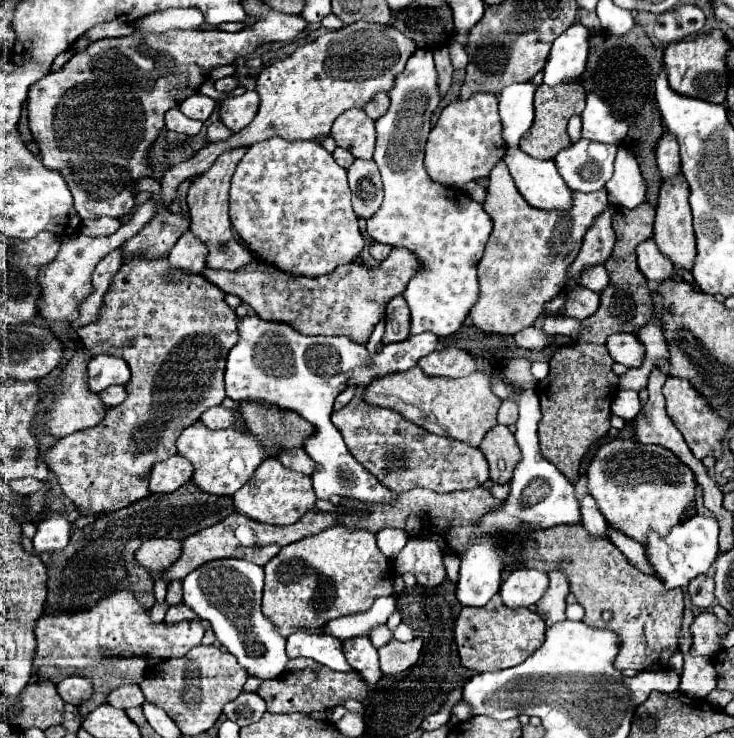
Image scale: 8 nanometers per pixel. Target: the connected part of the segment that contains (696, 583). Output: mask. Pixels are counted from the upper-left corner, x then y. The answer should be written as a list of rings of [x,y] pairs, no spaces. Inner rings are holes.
[[[698,575],[690,581],[688,593],[692,597],[692,603],[700,609],[708,609],[714,605],[714,579],[710,575]]]

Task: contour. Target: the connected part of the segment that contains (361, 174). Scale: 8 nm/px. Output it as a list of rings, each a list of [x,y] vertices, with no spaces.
[[[354,159],[348,167],[348,183],[352,189],[352,205],[358,217],[368,219],[382,203],[382,181],[378,165],[370,159]]]

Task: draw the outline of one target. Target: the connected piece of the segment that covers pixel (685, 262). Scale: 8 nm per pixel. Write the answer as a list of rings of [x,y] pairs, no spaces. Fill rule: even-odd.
[[[682,173],[676,177],[676,181],[664,181],[660,189],[658,209],[656,209],[656,221],[654,221],[654,241],[662,255],[666,255],[674,267],[692,271],[694,259],[696,259],[696,239],[692,229],[692,215],[688,205],[688,183],[684,181]]]

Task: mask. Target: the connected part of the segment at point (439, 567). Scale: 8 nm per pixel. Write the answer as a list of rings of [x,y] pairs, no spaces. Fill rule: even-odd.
[[[410,537],[406,547],[394,559],[394,569],[398,573],[412,573],[424,587],[436,587],[446,577],[442,549],[434,539]]]

